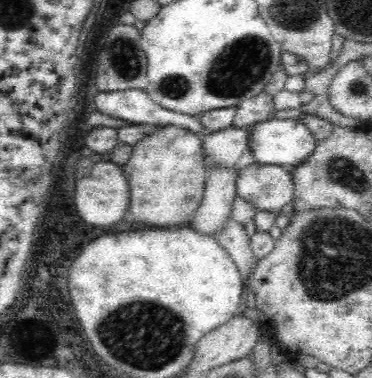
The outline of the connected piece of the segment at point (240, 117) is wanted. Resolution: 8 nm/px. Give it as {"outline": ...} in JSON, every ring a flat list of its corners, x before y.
{"outline":[[260,92,250,99,244,99,236,108,237,114,230,125,234,127,247,128,254,123,274,118,274,113,276,113,272,94,268,92]]}

